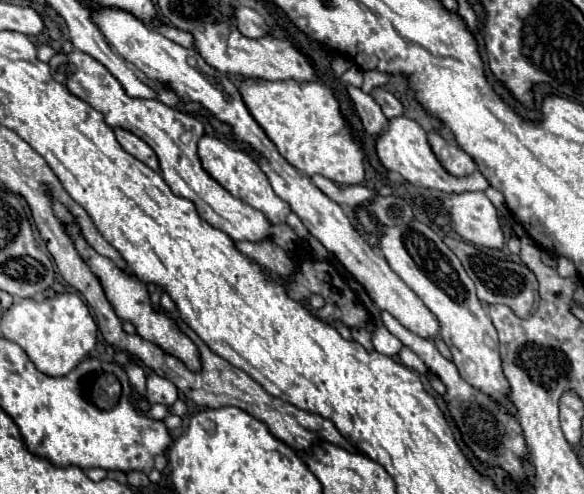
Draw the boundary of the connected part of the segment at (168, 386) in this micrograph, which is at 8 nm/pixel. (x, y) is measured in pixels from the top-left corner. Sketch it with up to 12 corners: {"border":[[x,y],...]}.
{"border":[[149,373],[145,399],[149,405],[171,407],[177,387]]}

